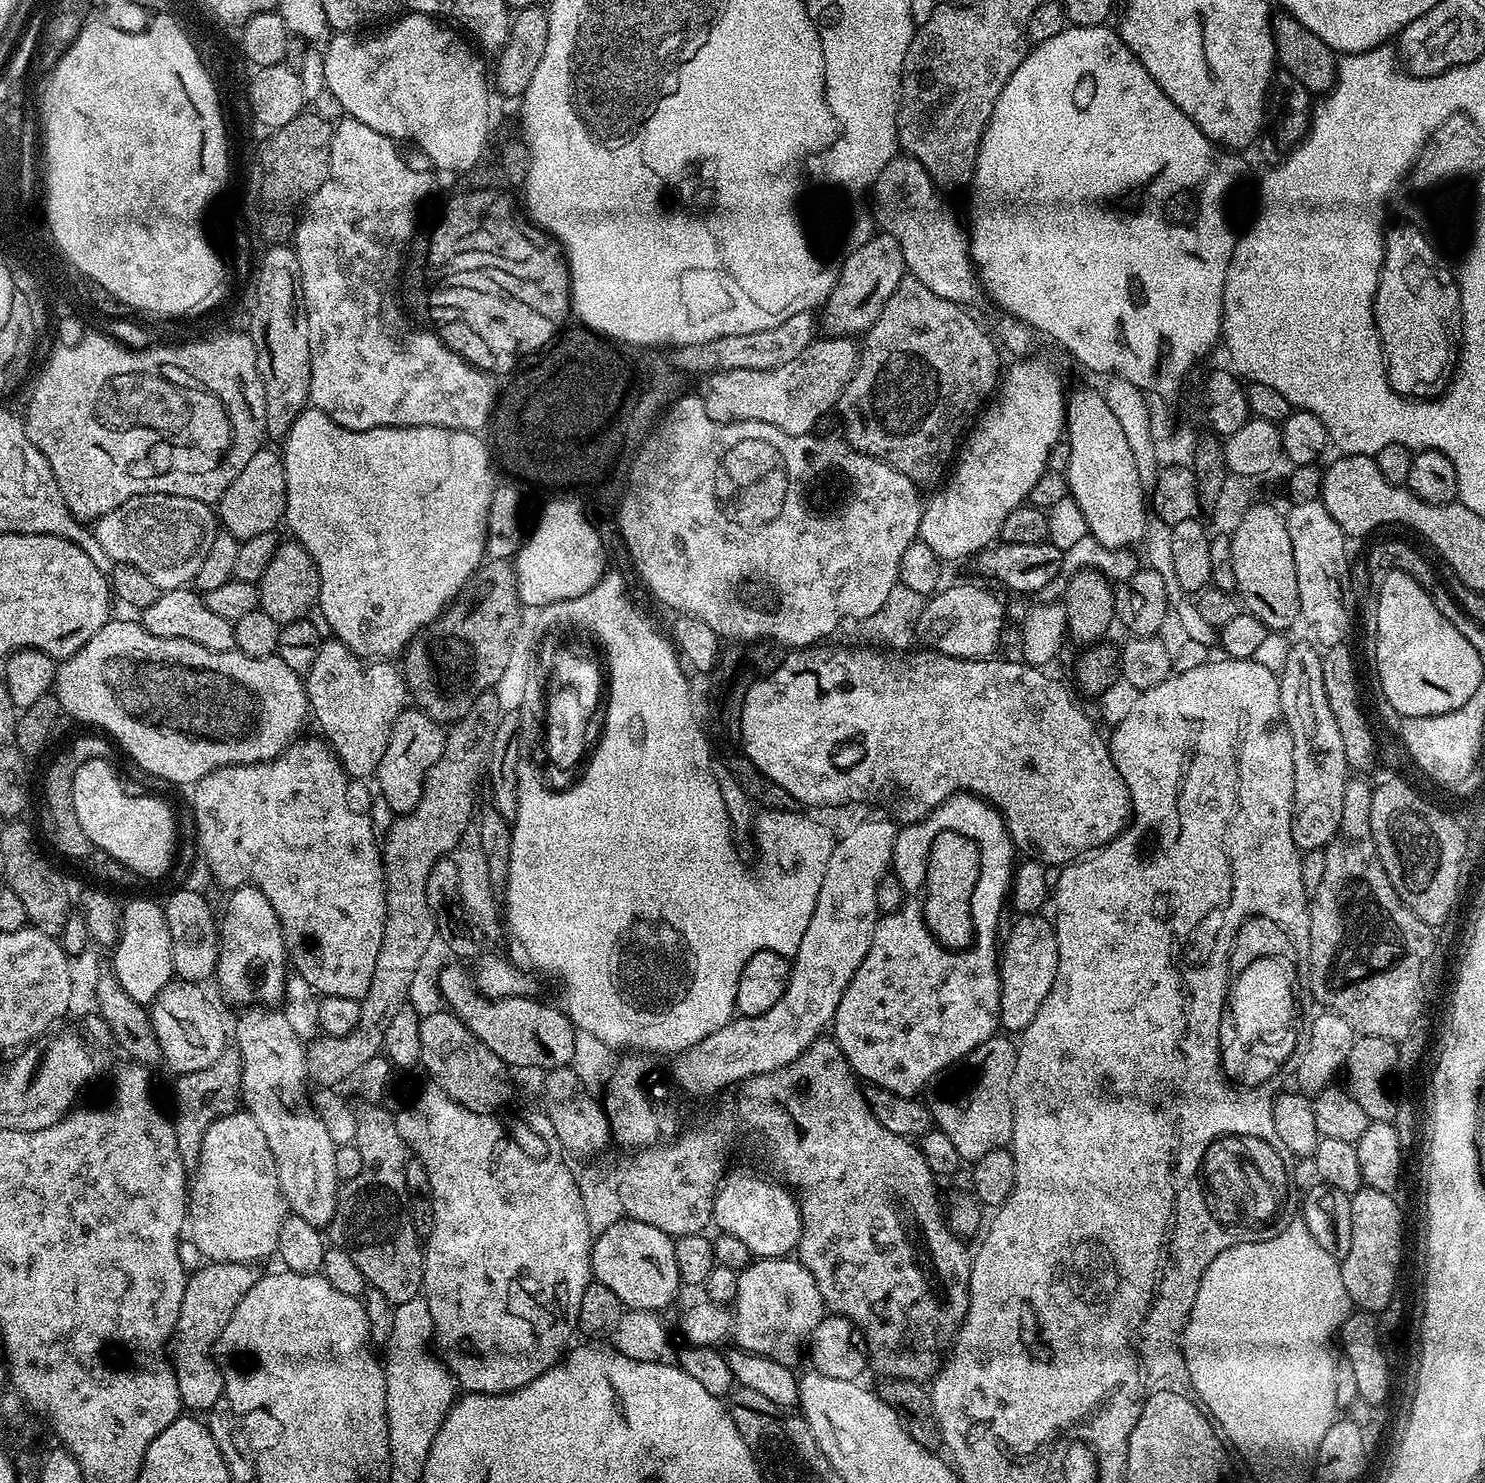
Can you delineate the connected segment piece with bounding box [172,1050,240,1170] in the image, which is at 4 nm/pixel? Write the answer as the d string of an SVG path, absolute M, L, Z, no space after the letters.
M225 1050L221 1056L214 1058L206 1070L194 1070L175 1077L176 1085L172 1088L172 1100L176 1103L176 1116L174 1115L174 1127L176 1129L176 1141L178 1142L178 1154L182 1158L182 1166L186 1170L195 1170L198 1166L198 1158L202 1150L202 1138L206 1129L218 1118L229 1116L238 1108L238 1089L240 1087L240 1054L235 1050Z

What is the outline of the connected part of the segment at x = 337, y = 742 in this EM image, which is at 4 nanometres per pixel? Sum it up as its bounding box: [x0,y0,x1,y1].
[304,638,410,778]

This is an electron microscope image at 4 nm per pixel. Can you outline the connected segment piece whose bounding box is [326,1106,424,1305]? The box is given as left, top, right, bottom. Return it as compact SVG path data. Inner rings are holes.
M372 1106L369 1112L360 1112L356 1117L356 1138L354 1145L362 1156L364 1163L363 1175L372 1184L380 1188L354 1188L358 1186L344 1186L339 1189L339 1199L336 1201L336 1213L326 1229L327 1239L331 1247L341 1248L350 1256L351 1261L358 1266L367 1283L382 1294L391 1304L410 1302L410 1298L421 1295L424 1287L424 1248L418 1235L418 1229L412 1223L410 1211L410 1197L406 1186L406 1145L404 1139L398 1134L396 1121L391 1115L387 1116L382 1107Z

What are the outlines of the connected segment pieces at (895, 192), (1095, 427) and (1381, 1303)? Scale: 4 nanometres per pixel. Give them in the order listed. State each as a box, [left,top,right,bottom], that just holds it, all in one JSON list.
[[874,154,982,306],[1066,388,1149,549],[1340,1186,1404,1314]]

